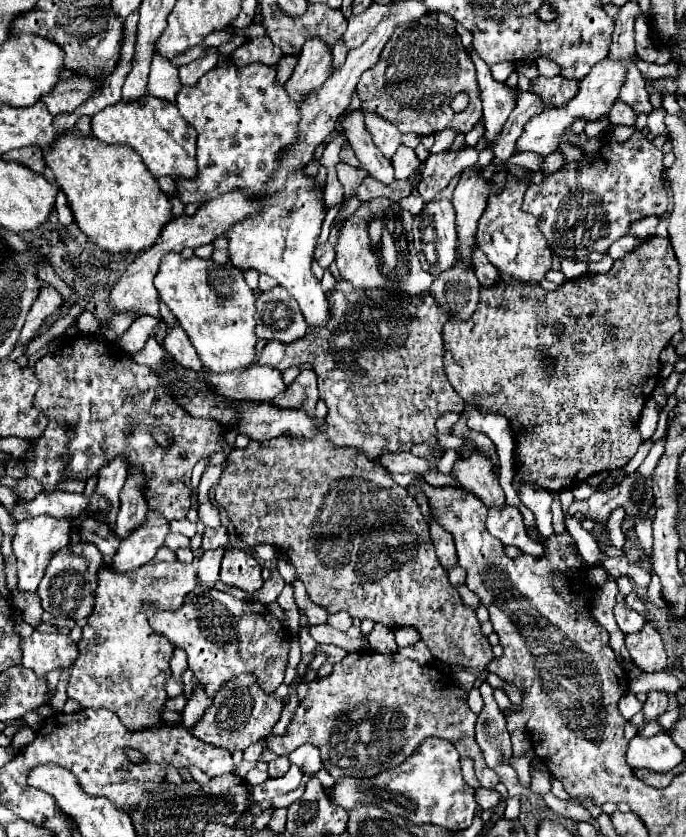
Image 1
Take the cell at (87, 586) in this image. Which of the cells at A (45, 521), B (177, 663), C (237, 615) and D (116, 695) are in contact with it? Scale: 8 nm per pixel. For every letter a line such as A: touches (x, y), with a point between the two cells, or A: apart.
A: touches (47, 564)
B: apart
C: apart
D: touches (95, 590)

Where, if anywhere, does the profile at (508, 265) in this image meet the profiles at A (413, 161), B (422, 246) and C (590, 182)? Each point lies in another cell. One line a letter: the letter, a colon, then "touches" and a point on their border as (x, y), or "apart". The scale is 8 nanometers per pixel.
A: apart
B: apart
C: touches (536, 220)

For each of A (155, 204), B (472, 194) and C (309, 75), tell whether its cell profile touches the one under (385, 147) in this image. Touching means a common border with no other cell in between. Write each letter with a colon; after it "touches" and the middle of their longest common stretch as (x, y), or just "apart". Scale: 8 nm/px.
A: apart
B: apart
C: apart

